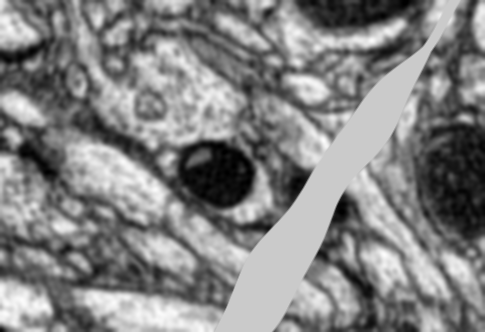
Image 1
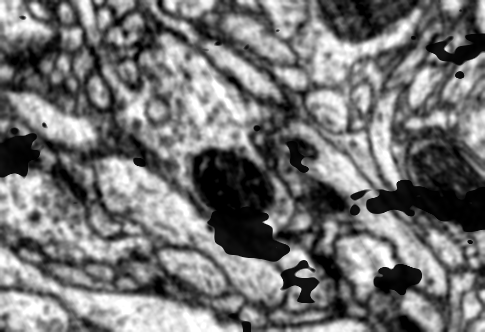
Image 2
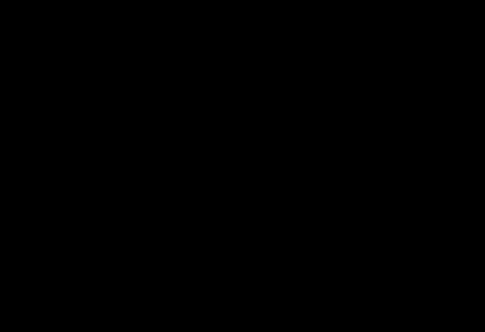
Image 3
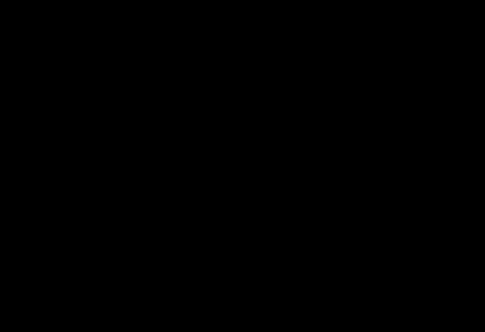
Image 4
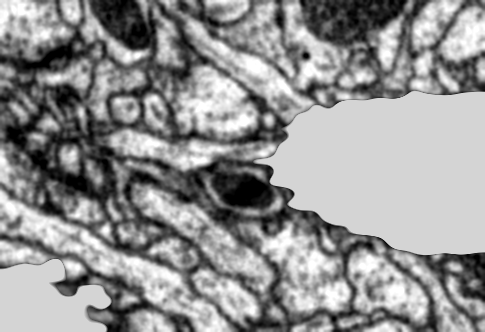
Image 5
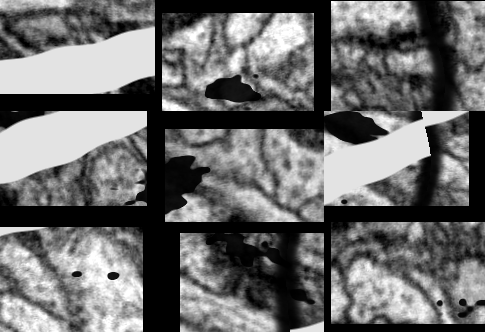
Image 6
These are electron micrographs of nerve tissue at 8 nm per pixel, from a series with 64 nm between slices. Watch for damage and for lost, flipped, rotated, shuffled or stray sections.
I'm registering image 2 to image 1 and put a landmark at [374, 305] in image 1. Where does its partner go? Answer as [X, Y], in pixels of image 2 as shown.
[338, 286]

